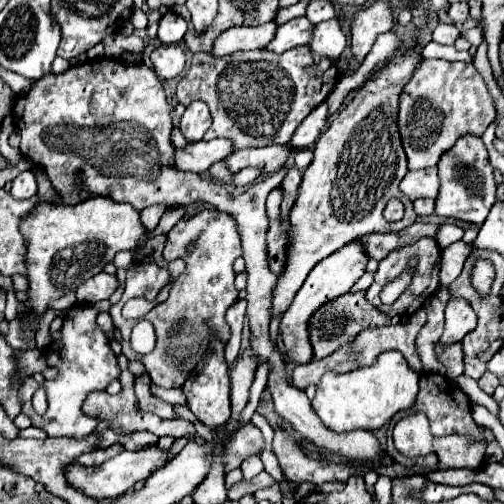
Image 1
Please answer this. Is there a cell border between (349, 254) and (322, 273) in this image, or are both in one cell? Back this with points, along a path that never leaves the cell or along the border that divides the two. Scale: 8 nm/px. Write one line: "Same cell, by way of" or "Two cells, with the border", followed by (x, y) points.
Same cell, by way of (335, 268)

